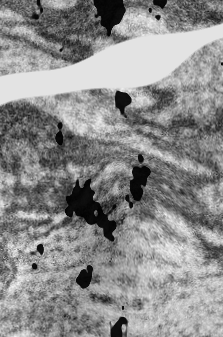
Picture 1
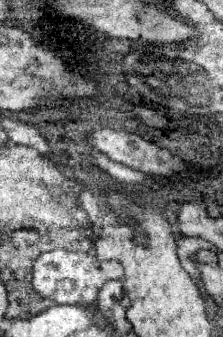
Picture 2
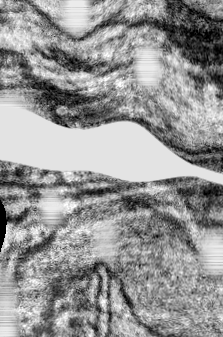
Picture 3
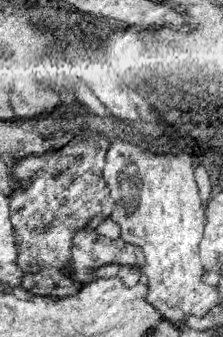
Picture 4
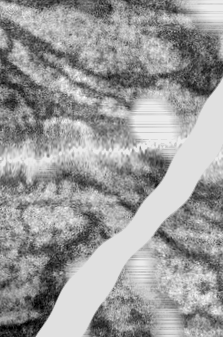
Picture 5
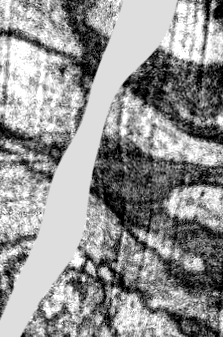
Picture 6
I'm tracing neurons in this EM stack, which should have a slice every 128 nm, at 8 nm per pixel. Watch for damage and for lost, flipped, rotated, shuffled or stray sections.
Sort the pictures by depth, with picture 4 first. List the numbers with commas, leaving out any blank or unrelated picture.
4, 2, 6, 3, 5, 1

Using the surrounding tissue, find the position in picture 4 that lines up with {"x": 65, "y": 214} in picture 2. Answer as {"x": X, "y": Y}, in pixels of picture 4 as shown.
{"x": 92, "y": 196}

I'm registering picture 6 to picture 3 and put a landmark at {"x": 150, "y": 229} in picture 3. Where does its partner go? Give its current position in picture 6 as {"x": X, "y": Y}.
{"x": 131, "y": 251}

